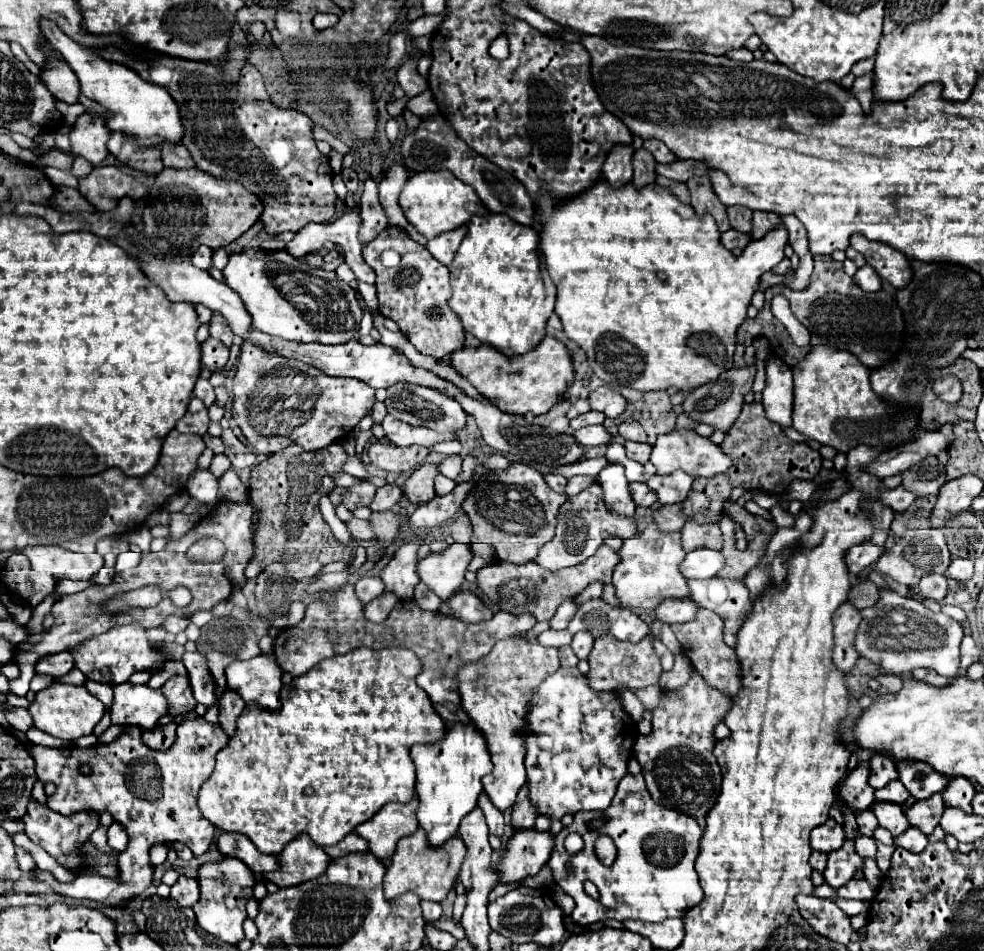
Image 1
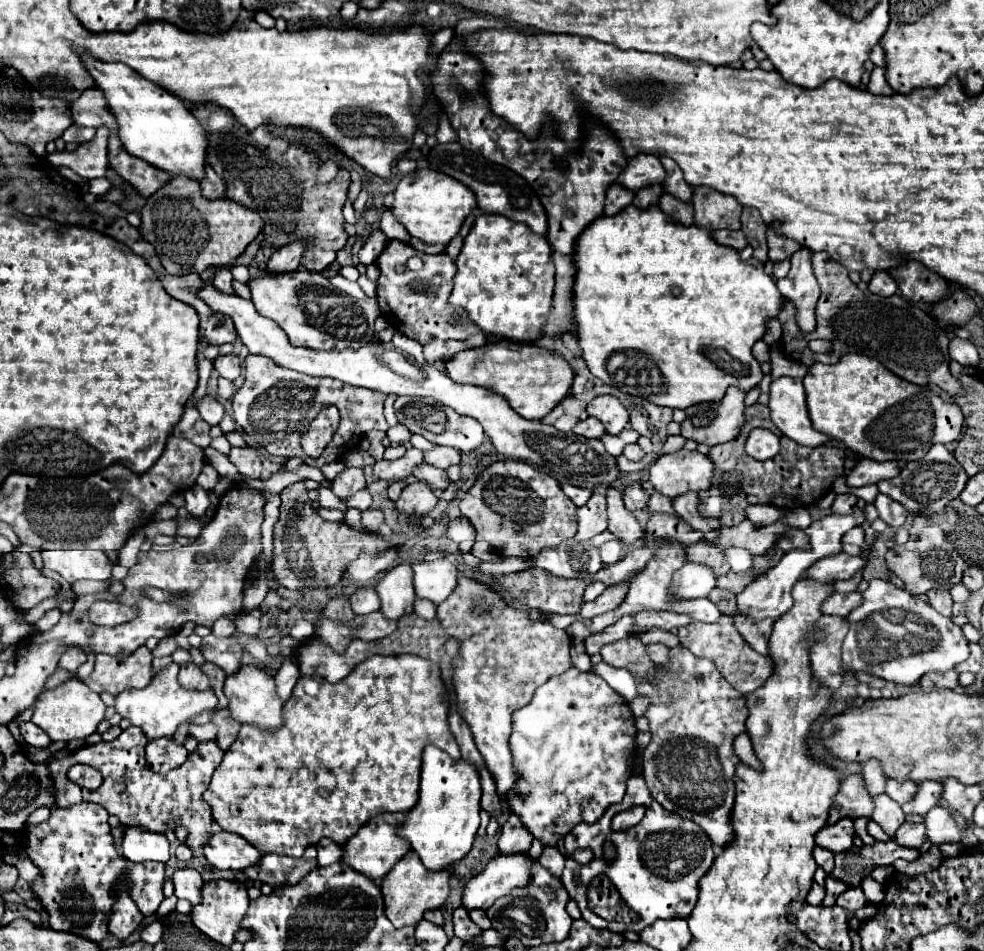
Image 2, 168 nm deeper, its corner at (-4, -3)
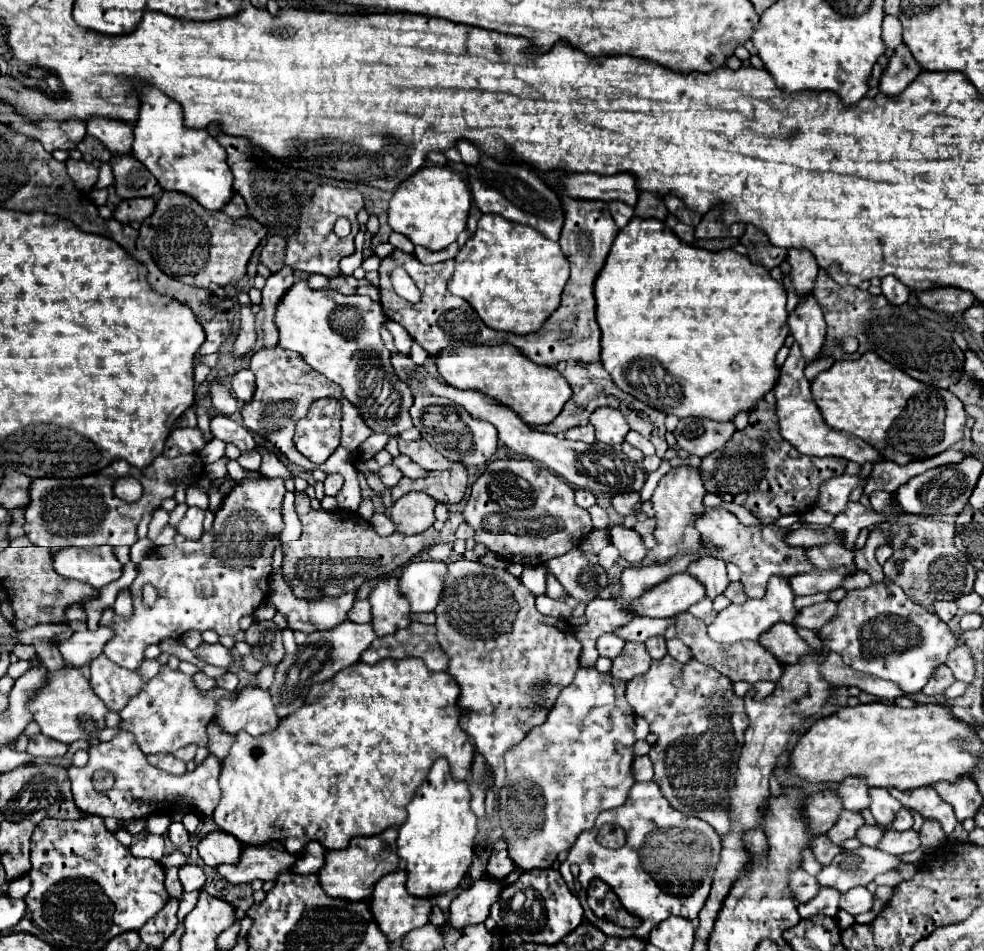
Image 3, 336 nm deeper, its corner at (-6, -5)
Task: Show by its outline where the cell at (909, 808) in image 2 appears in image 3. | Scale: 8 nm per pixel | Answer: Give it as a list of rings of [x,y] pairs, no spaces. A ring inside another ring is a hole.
[[[901,808],[897,812],[897,818],[885,828],[885,830],[907,830],[913,826],[913,818],[911,818],[911,812],[907,808]]]

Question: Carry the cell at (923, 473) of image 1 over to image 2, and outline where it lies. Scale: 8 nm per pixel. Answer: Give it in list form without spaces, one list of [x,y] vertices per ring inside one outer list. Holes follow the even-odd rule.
[[[935,444],[935,446],[929,448],[929,452],[925,454],[923,460],[907,462],[897,478],[883,480],[883,482],[877,484],[877,488],[879,488],[881,494],[891,496],[893,500],[901,502],[903,506],[907,506],[909,512],[915,514],[915,512],[921,512],[921,510],[933,510],[933,512],[943,510],[943,506],[951,498],[959,496],[959,492],[965,488],[965,482],[967,482],[967,474],[959,466],[955,456],[943,444]]]

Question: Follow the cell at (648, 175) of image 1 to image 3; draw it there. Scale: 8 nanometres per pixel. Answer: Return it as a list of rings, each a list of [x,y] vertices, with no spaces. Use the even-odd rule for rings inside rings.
[[[641,192],[639,194],[639,202],[635,206],[635,216],[665,220],[667,218],[667,208],[663,204],[663,198],[649,196],[649,192]]]

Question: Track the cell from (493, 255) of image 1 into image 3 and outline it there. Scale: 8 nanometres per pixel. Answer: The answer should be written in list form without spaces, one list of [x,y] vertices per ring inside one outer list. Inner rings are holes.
[[[483,214],[477,232],[455,256],[455,272],[449,290],[467,300],[489,328],[511,334],[531,334],[557,310],[567,278],[569,262],[557,242],[541,236],[541,232],[529,226],[509,222],[497,214]]]

